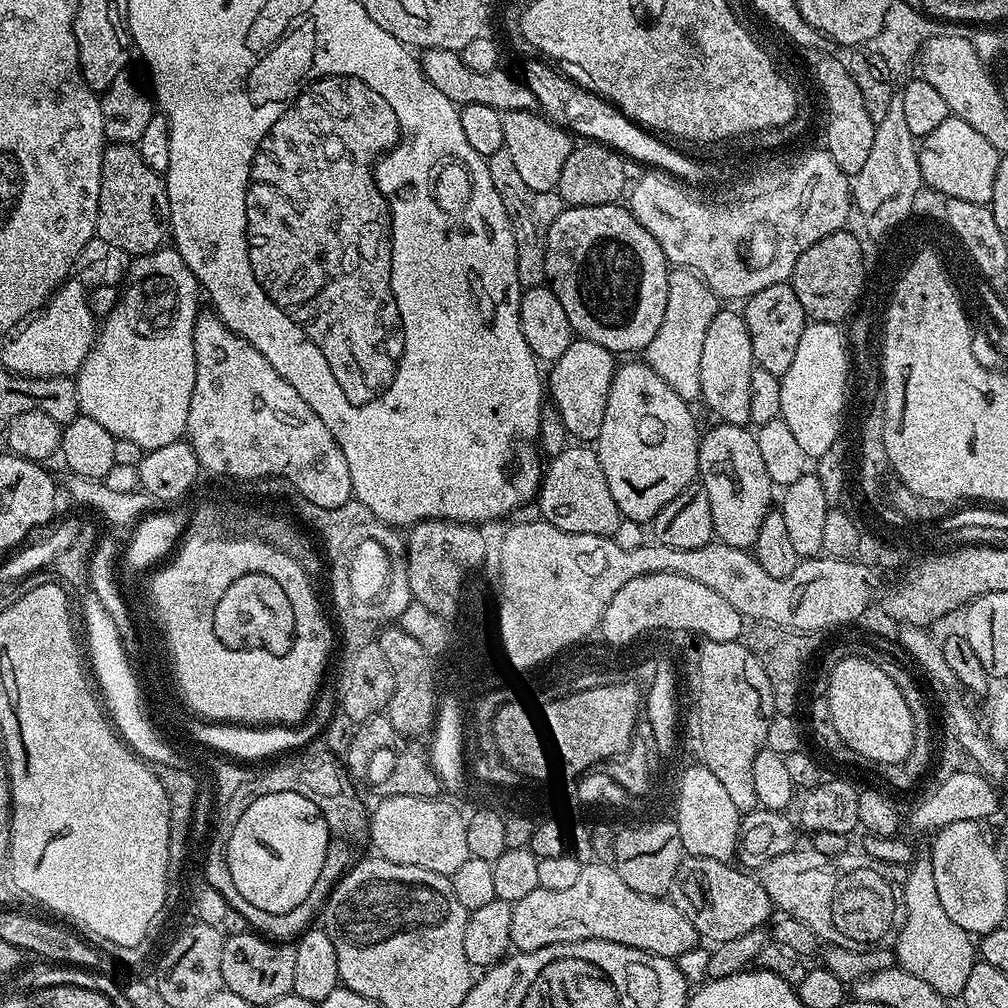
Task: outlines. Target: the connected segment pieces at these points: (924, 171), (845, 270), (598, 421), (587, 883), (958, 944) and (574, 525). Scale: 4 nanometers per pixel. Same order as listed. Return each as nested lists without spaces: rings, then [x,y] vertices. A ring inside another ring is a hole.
[[[949,115],[938,130],[923,137],[918,149],[921,178],[928,188],[932,187],[934,191],[941,192],[941,197],[950,200],[966,198],[966,202],[991,205],[1001,153],[996,152],[994,146],[990,146],[974,126],[970,126],[970,122]]]
[[[841,230],[814,242],[810,250],[806,250],[794,262],[792,279],[790,281],[794,294],[798,294],[798,302],[802,302],[802,310],[809,321],[818,324],[840,324],[847,321],[845,313],[849,305],[856,300],[857,289],[860,289],[861,267],[860,262],[866,257],[866,251],[860,240],[849,230]]]
[[[579,338],[566,346],[562,358],[551,361],[546,372],[546,392],[550,402],[558,406],[562,422],[566,422],[569,437],[580,442],[594,442],[602,434],[602,418],[606,418],[606,398],[610,394],[612,379],[618,367],[617,357],[606,346]]]
[[[604,862],[585,866],[576,885],[566,890],[538,887],[526,894],[526,898],[515,901],[512,904],[510,934],[512,948],[522,952],[542,950],[542,946],[566,942],[605,940],[634,946],[634,950],[646,950],[650,954],[679,958],[698,944],[694,926],[690,926],[686,914],[682,914],[671,899],[630,890],[615,867]]]
[[[919,855],[912,862],[901,892],[907,920],[894,942],[899,967],[930,983],[934,990],[946,998],[959,997],[966,986],[967,975],[976,963],[976,946],[971,935],[946,915],[938,895],[929,855]]]
[[[569,446],[547,461],[540,481],[539,504],[542,519],[570,534],[612,536],[622,519],[618,502],[614,502],[610,485],[606,483],[606,474],[602,474],[602,462],[598,462],[592,446]]]

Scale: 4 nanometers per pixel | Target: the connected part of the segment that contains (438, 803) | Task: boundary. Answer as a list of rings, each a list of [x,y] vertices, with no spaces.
[[[385,796],[377,808],[373,807],[368,822],[368,835],[371,847],[377,848],[379,859],[398,862],[406,866],[422,866],[426,870],[434,870],[434,874],[452,877],[454,870],[468,860],[466,846],[466,816],[443,798],[428,799],[426,797]]]

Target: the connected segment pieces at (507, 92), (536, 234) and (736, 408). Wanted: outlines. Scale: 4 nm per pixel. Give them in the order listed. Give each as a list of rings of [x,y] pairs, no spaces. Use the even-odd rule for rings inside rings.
[[[437,48],[423,49],[419,53],[418,59],[425,78],[434,86],[438,86],[438,90],[442,90],[442,94],[446,94],[446,98],[450,98],[457,106],[465,104],[494,106],[494,110],[498,110],[502,114],[514,110],[531,112],[537,107],[534,94],[523,79],[516,77],[515,80],[510,73],[504,72],[505,70],[497,70],[490,74],[474,74],[474,70],[470,70],[470,66],[466,66],[466,62],[462,62],[458,52],[438,50]]]
[[[503,148],[498,154],[487,157],[490,170],[490,182],[494,182],[494,190],[498,190],[498,198],[502,198],[502,206],[506,206],[506,214],[514,230],[514,246],[518,258],[518,282],[521,289],[538,288],[547,281],[546,274],[546,242],[550,234],[550,226],[554,226],[554,218],[563,212],[566,205],[560,193],[530,190],[520,175],[510,154]]]
[[[721,310],[714,314],[714,322],[706,329],[702,345],[702,394],[700,400],[716,415],[717,421],[726,424],[747,425],[750,414],[750,378],[753,370],[750,350],[750,330],[739,311]]]

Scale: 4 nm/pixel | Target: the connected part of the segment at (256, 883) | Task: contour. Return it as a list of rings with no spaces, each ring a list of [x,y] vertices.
[[[302,794],[267,795],[251,803],[241,812],[232,837],[232,865],[229,881],[235,893],[249,896],[255,904],[264,904],[268,908],[276,907],[283,912],[294,910],[306,894],[310,894],[314,882],[321,873],[322,862],[326,860],[326,852],[330,843],[326,818],[310,802],[310,798],[302,798]]]

